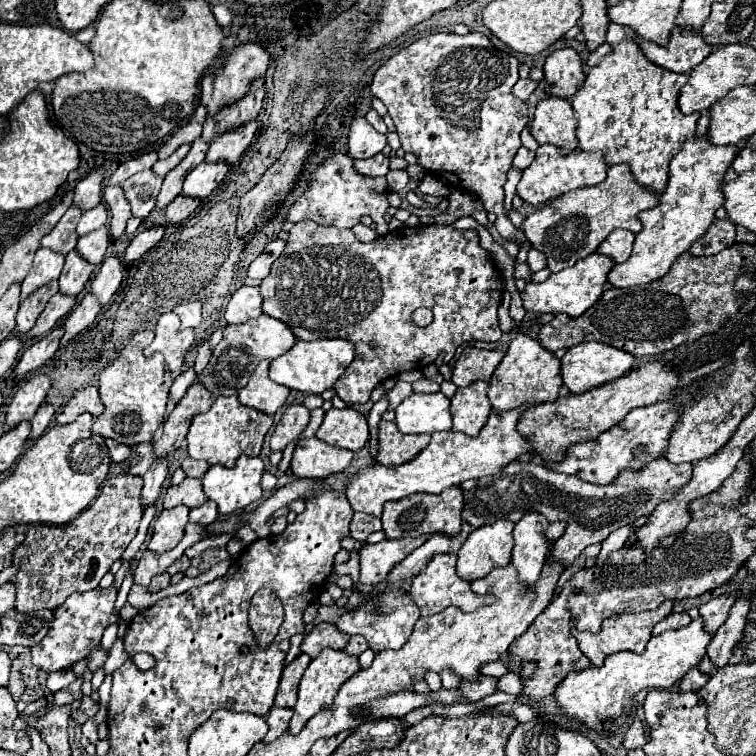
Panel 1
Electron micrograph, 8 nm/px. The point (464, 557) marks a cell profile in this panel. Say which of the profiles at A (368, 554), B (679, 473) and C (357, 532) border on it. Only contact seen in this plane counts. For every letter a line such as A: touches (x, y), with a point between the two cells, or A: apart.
A: apart
B: touches (495, 521)
C: apart

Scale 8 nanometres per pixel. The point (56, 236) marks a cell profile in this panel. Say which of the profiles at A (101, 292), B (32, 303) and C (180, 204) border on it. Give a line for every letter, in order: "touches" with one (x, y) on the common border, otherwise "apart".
A: apart
B: apart
C: apart

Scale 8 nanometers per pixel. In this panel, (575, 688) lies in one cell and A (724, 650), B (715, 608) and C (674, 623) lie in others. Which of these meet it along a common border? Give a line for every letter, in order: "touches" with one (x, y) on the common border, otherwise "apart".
A: touches (707, 645)
B: touches (704, 627)
C: touches (674, 629)

